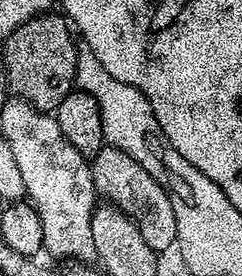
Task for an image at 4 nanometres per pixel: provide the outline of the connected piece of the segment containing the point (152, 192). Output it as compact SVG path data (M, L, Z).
M107 146L89 161L89 166L95 193L105 203L113 204L124 214L128 214L128 218L136 222L136 230L140 230L144 242L148 242L154 252L164 251L175 241L176 221L170 208L171 203L167 203L166 196L159 191L158 185L150 180L150 176L146 175L136 158L130 158L128 154L124 154L124 150Z

